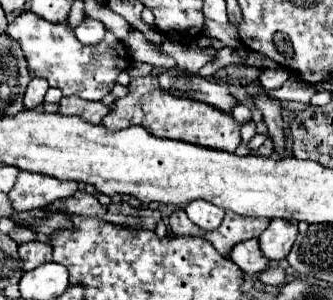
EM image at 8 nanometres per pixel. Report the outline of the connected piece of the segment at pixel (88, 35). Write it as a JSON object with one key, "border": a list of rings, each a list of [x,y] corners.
{"border":[[[85,16],[83,22],[75,28],[75,36],[77,36],[83,44],[95,44],[95,42],[103,40],[103,36],[105,36],[105,26],[103,26],[101,20],[95,20],[95,18]]]}

